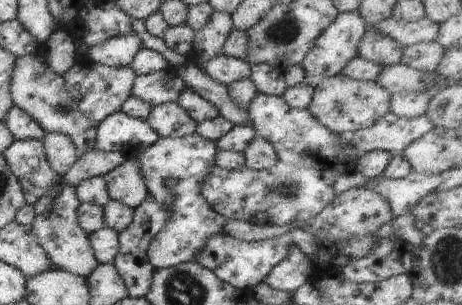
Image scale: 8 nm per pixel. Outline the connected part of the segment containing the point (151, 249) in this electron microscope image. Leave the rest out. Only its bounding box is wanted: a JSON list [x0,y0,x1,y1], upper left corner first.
[138,133,226,270]

